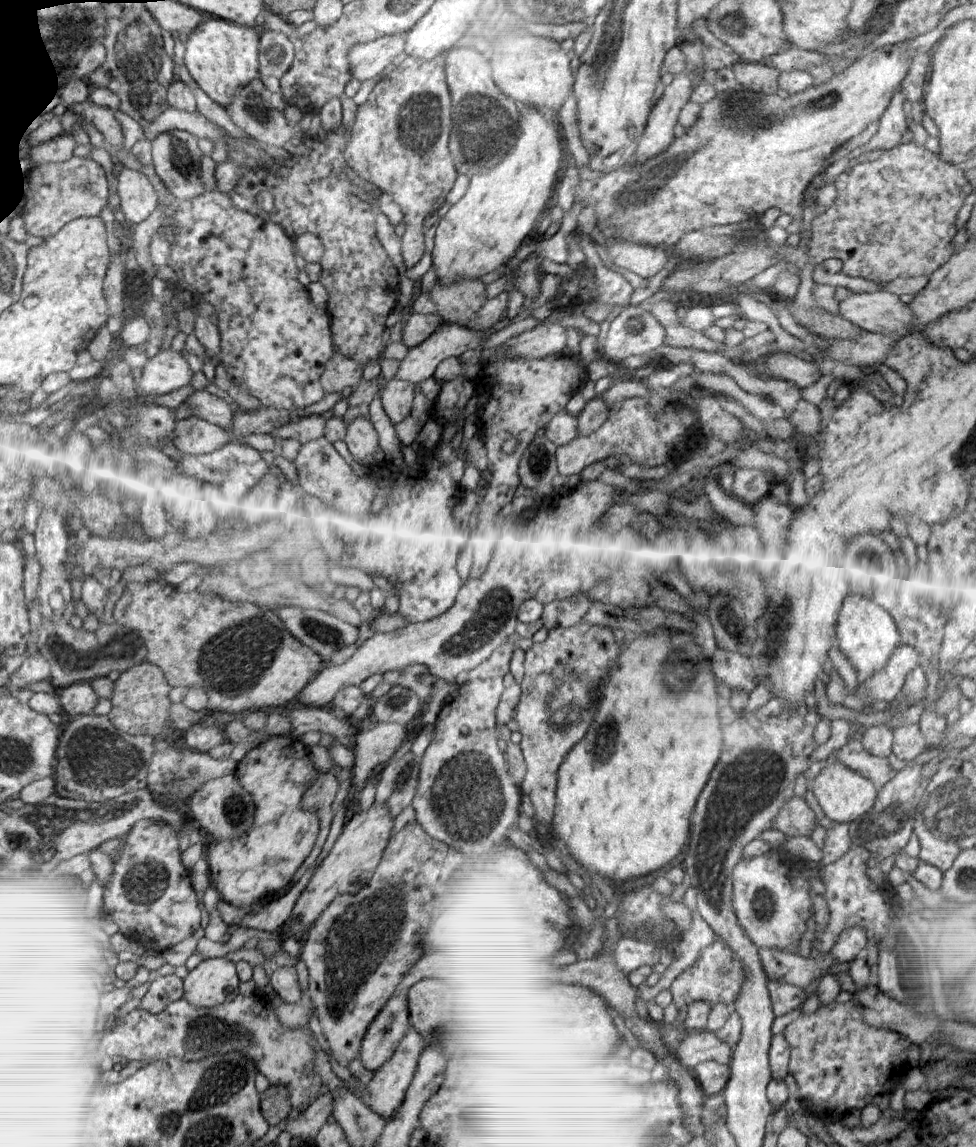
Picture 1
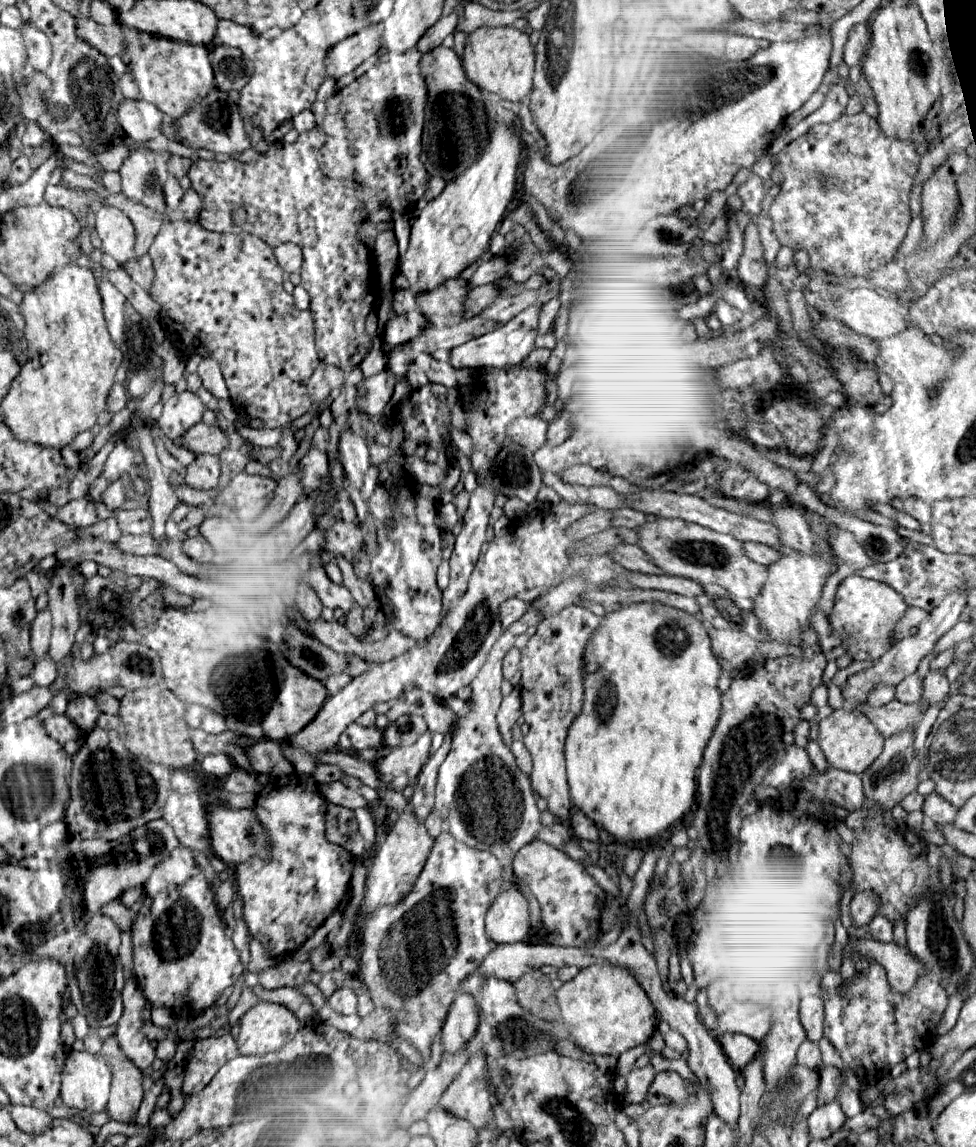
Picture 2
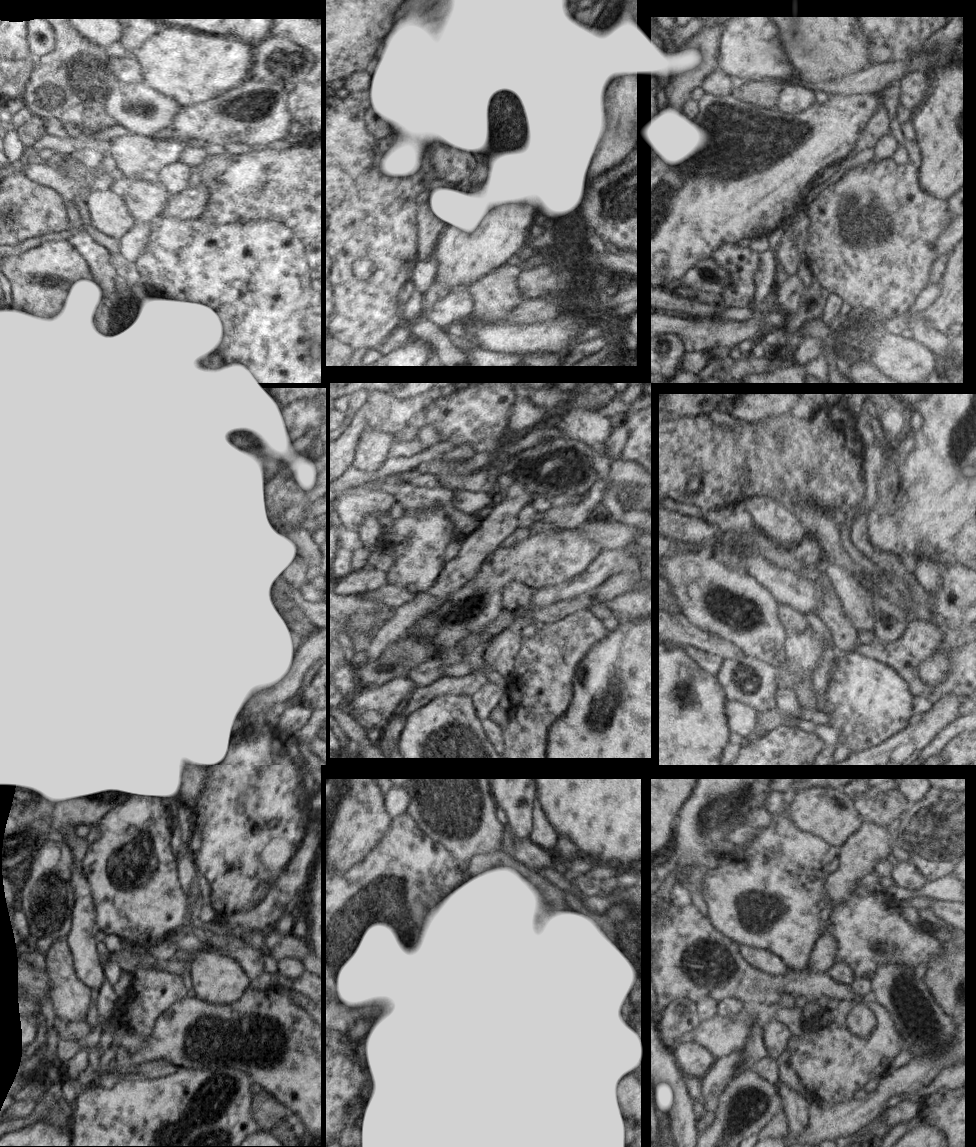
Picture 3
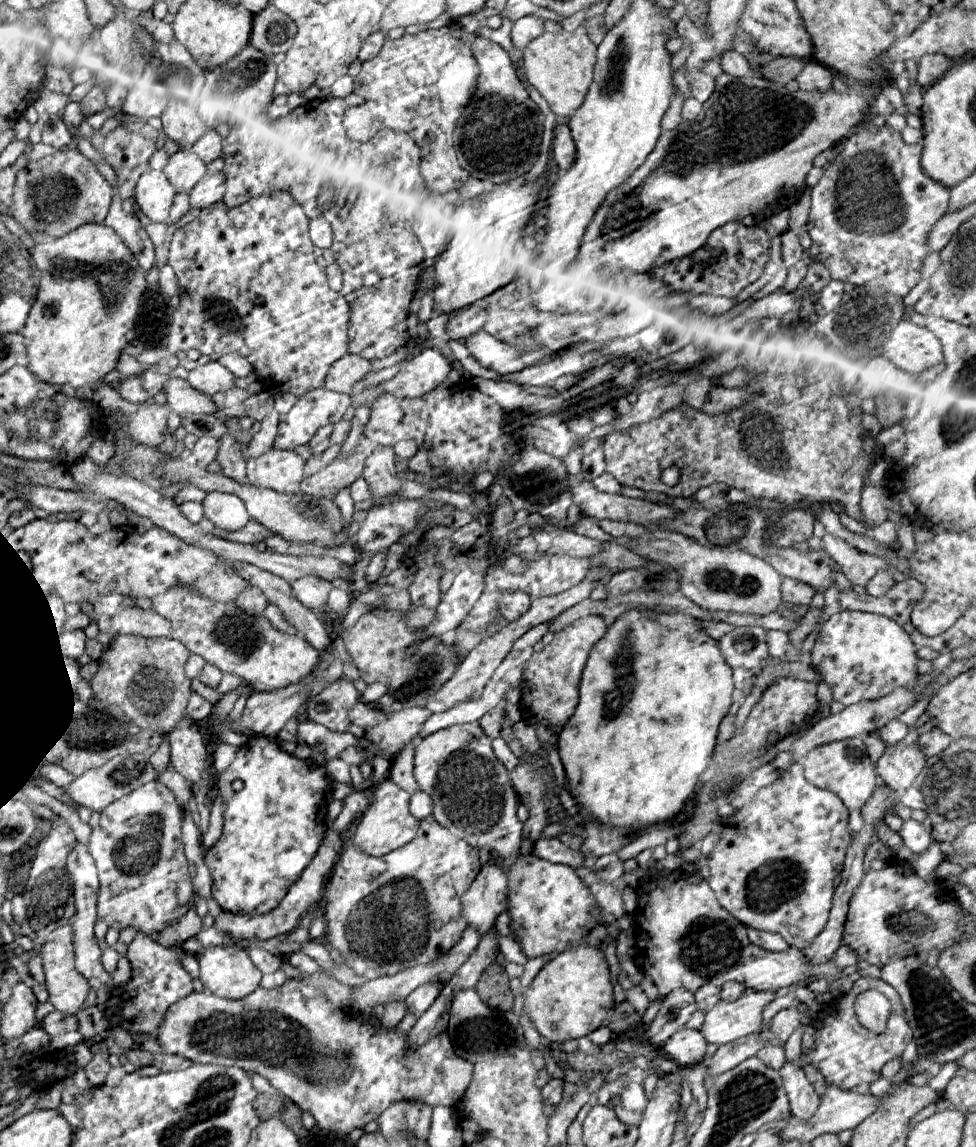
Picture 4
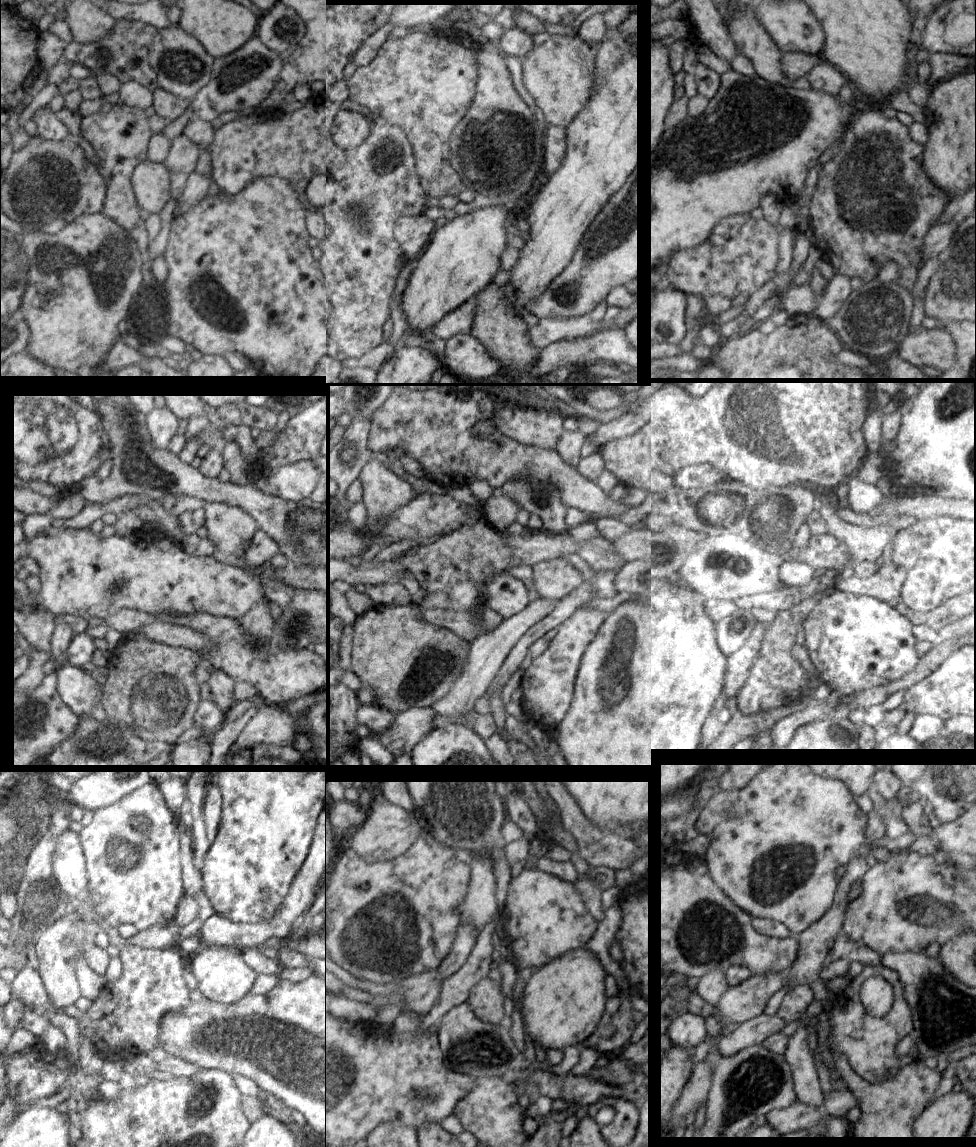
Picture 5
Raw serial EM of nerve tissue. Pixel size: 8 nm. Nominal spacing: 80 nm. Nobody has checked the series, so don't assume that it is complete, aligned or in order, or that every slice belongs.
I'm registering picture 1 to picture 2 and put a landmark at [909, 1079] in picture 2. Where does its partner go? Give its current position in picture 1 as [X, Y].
[869, 1121]

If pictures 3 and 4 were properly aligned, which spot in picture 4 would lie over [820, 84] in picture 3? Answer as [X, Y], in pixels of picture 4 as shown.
[831, 65]

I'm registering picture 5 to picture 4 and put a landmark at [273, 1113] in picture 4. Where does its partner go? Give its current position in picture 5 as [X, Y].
[266, 1118]

